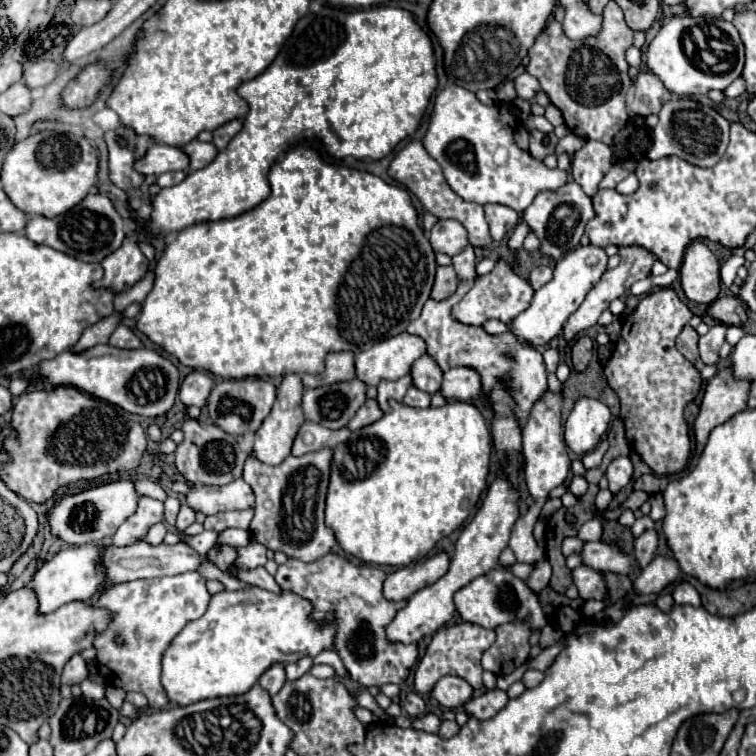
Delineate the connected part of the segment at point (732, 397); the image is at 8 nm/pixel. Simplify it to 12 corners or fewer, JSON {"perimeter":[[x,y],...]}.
{"perimeter":[[721,369],[695,419],[695,445],[747,409],[751,381]]}

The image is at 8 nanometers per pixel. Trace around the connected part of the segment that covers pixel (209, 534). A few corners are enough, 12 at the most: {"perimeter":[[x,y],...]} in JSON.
{"perimeter":[[217,531],[193,535],[187,543],[205,555],[219,539]]}

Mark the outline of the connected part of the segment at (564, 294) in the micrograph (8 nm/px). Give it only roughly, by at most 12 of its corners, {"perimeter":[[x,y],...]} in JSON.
{"perimeter":[[575,247],[511,323],[519,341],[549,343],[607,271],[607,253]]}

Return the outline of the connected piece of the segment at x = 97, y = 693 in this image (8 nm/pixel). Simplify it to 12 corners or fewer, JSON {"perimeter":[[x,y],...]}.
{"perimeter":[[89,679],[81,683],[83,697],[103,699],[105,687]]}

